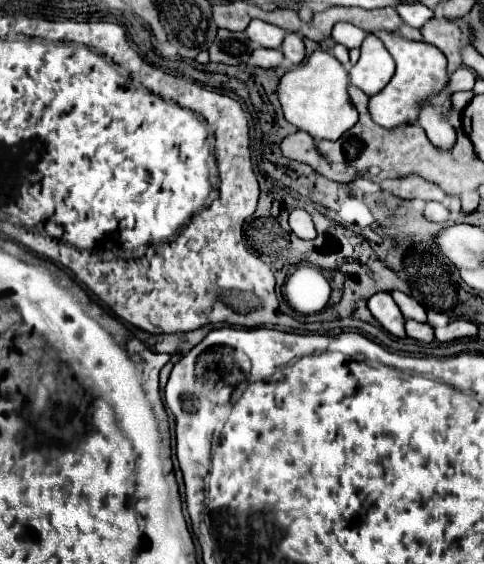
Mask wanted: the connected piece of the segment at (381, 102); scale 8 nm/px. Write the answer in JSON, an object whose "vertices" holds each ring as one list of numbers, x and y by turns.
{"vertices":[[375,33,377,37,381,37,385,49,391,53,393,61,395,61,395,75,393,79,387,83,387,87,383,91,379,91,377,95,369,97,369,113,371,119,377,125,383,125,387,129,397,127,397,125,407,125,407,123,417,123,417,111,419,105,429,97,429,95,439,95,439,91,445,87,449,75,447,75,447,59,445,55,427,43,419,43,419,41,407,41,399,35,393,33]]}

